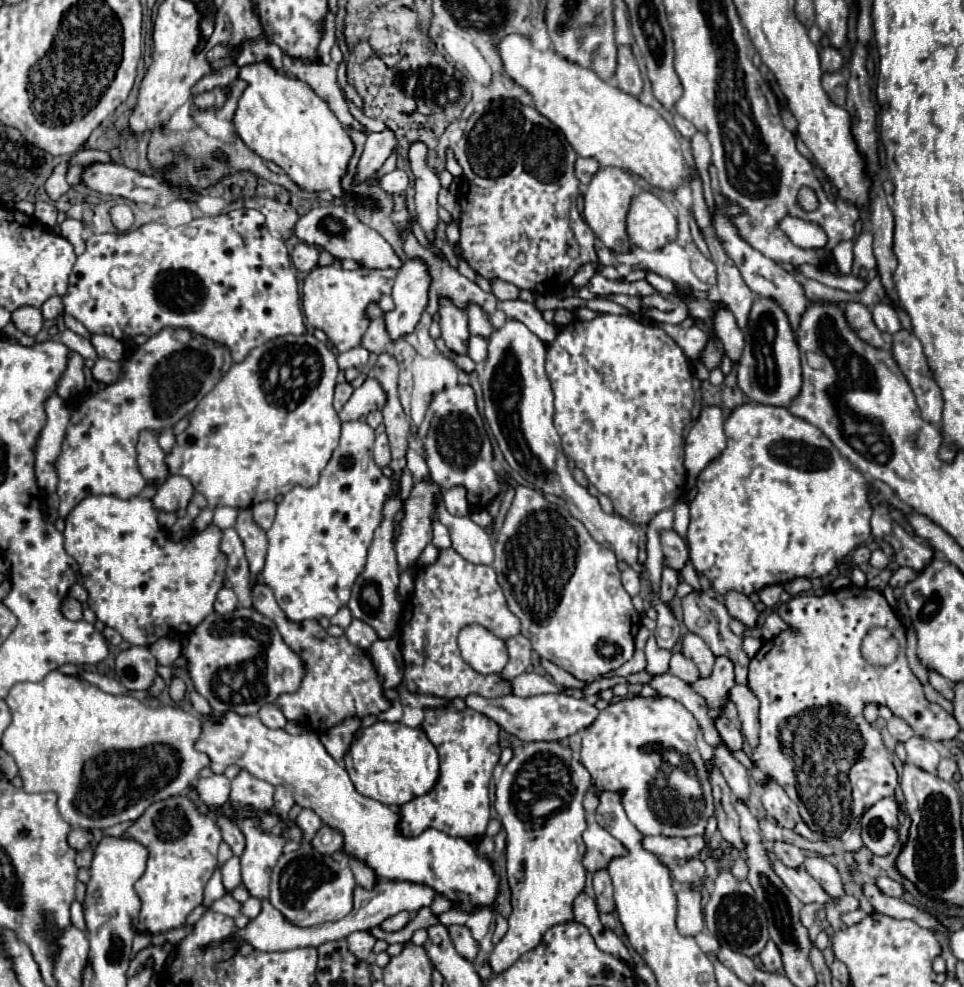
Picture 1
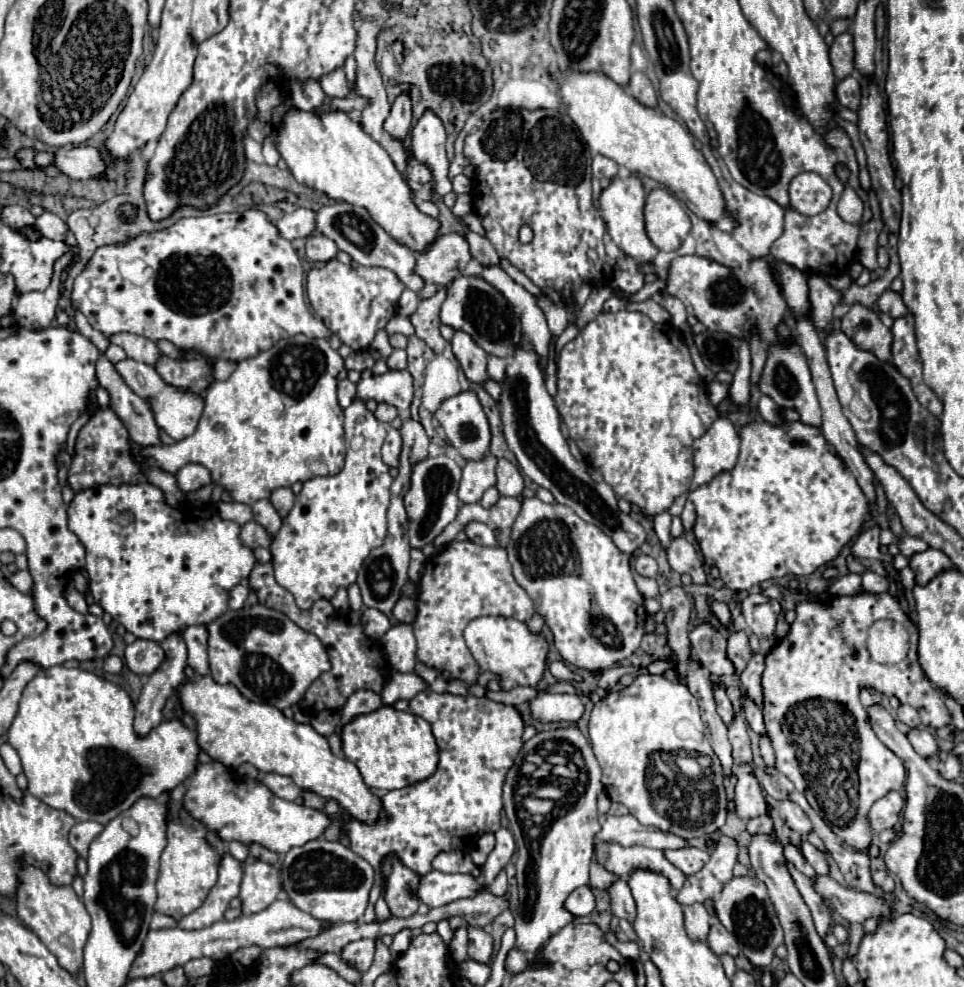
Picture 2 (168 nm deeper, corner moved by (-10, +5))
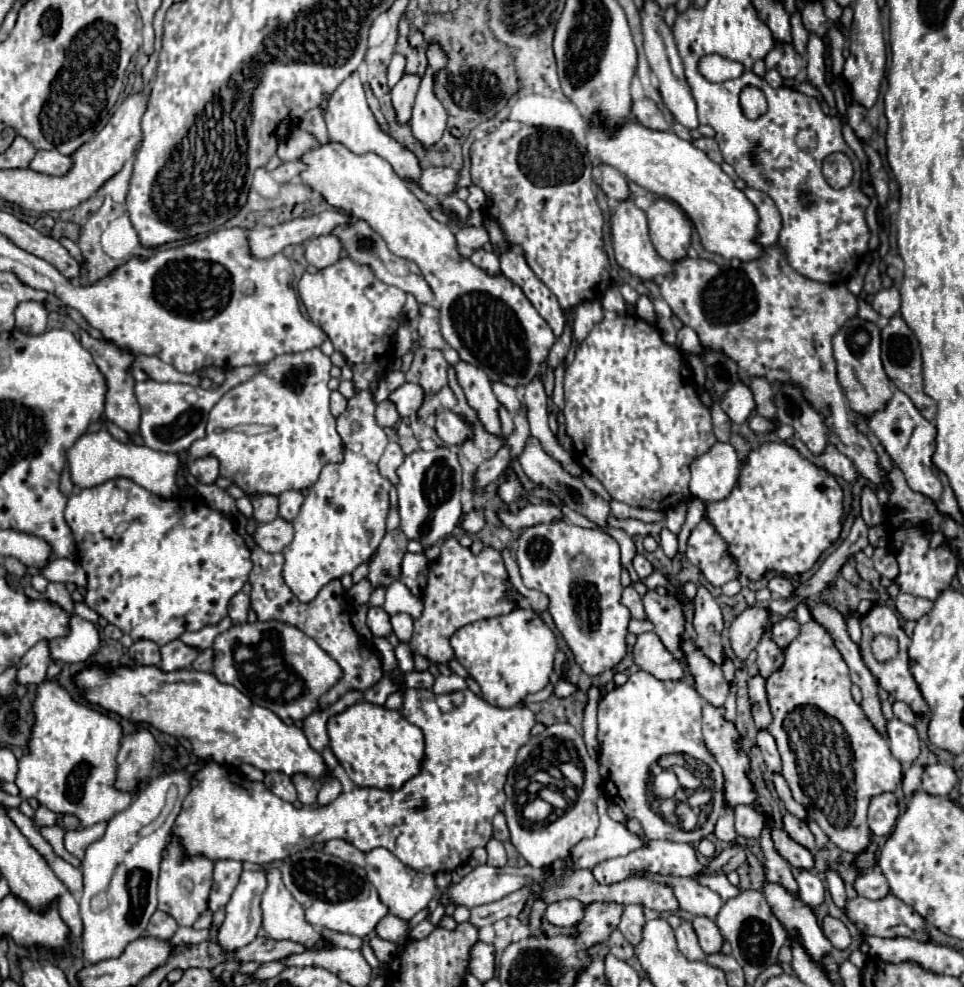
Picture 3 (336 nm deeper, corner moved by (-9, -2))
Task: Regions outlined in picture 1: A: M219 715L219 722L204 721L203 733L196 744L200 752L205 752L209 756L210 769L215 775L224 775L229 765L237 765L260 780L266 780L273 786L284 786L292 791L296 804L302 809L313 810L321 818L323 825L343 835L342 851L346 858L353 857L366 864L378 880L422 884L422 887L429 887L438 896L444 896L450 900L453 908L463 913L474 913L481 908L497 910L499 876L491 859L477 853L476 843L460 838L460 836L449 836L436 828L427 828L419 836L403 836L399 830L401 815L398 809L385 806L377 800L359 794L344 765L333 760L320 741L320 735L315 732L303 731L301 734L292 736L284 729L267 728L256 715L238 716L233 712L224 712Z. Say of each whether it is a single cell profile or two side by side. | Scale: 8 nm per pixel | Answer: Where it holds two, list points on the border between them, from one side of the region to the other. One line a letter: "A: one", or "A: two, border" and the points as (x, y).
A: one

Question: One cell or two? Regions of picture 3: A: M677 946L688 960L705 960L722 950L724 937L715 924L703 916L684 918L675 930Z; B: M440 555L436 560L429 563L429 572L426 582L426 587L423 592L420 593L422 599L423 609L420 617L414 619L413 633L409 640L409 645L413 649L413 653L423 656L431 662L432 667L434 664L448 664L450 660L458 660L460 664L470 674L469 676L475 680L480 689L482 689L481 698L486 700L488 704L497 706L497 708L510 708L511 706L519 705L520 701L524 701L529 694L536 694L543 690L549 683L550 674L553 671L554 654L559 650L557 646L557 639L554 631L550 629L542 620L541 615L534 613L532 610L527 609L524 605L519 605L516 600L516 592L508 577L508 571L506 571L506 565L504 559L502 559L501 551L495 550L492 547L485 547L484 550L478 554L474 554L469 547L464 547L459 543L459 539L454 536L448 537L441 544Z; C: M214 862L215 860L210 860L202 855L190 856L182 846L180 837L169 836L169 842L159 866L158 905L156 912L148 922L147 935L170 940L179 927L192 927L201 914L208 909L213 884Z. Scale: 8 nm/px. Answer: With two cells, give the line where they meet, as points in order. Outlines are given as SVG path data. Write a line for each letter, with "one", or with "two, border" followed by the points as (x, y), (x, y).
A: two, border (689, 918), (688, 920), (697, 935), (698, 945), (707, 956)
B: two, border (519, 605), (507, 613), (471, 621), (460, 627), (449, 638), (455, 658)
C: two, border (156, 909), (167, 913), (176, 922), (178, 927)

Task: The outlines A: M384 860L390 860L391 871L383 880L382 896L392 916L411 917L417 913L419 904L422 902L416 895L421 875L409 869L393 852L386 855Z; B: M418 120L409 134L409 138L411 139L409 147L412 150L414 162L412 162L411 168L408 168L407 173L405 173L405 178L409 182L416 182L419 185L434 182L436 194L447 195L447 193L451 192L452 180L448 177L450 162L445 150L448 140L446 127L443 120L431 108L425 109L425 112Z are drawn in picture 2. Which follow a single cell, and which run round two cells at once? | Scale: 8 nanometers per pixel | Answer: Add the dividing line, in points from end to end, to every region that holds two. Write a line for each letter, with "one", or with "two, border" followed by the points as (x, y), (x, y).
A: one
B: two, border (414, 160), (422, 162), (428, 168), (432, 175), (432, 181)

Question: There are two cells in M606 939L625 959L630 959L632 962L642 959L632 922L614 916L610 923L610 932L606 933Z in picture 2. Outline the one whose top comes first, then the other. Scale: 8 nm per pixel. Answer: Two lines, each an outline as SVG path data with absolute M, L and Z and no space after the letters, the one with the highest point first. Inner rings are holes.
M614 916L610 923L610 932L620 942L634 942L638 944L638 937L633 929L632 922Z
M612 932L606 933L606 939L625 959L630 959L632 962L642 959L641 948L638 944L634 942L620 942Z

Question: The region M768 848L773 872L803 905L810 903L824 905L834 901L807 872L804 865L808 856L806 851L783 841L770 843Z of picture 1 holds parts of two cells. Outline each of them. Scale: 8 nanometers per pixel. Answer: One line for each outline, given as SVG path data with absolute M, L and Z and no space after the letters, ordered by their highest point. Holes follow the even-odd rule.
M783 841L768 844L770 854L779 858L785 866L798 868L804 865L805 859L808 856L807 852L794 844L788 844Z
M770 854L770 863L773 872L785 883L790 892L793 892L793 895L801 900L803 905L810 903L824 905L834 901L807 872L805 865L798 866L798 868L785 866L779 858L772 854Z

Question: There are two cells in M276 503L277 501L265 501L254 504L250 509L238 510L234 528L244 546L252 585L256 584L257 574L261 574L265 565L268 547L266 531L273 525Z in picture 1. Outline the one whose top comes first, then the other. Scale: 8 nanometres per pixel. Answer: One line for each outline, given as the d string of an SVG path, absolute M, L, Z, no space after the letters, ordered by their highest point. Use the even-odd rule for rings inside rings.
M265 501L259 504L254 504L250 510L252 511L253 521L257 524L258 528L263 531L269 530L276 515L277 501Z
M249 508L238 510L235 531L241 538L246 560L249 565L250 583L256 584L257 574L261 574L265 565L268 541L266 531L258 528L253 521L252 511Z

